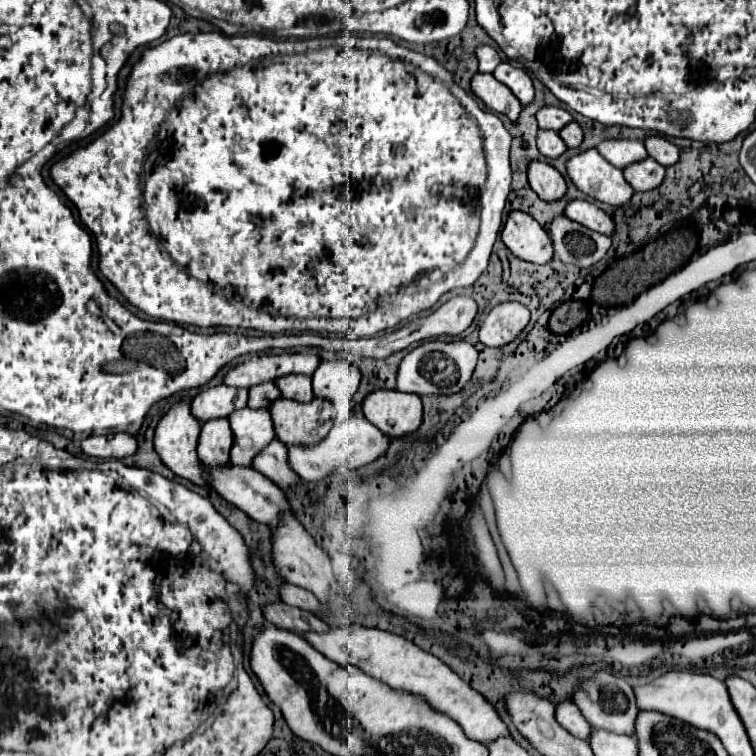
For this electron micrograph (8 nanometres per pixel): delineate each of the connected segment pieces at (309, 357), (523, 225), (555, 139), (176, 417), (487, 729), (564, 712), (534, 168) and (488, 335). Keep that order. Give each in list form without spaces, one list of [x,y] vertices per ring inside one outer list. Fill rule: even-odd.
[[[254,353],[248,361],[234,365],[226,375],[224,383],[230,387],[252,387],[262,381],[274,381],[288,373],[304,373],[312,375],[318,367],[320,359],[312,353],[280,353],[280,355],[264,355]]]
[[[510,211],[500,237],[516,257],[530,263],[548,263],[554,255],[546,231],[526,211]]]
[[[538,129],[538,149],[546,157],[558,157],[564,153],[566,145],[562,143],[560,135],[556,131],[542,131]]]
[[[180,397],[172,405],[172,409],[160,419],[160,423],[156,427],[156,433],[154,433],[154,447],[156,447],[156,453],[160,455],[160,459],[172,469],[172,473],[176,473],[178,477],[190,479],[196,485],[206,485],[208,487],[208,483],[204,483],[204,479],[200,475],[198,457],[196,457],[196,441],[198,441],[200,427],[202,425],[198,425],[198,421],[194,419],[194,415],[190,411],[190,399]]]
[[[350,623],[346,627],[330,627],[330,631],[326,631],[326,633],[306,631],[306,633],[302,633],[302,637],[310,645],[314,645],[314,649],[318,649],[322,655],[326,655],[328,659],[332,659],[340,665],[350,663],[350,665],[362,669],[366,675],[370,675],[382,683],[388,683],[392,689],[402,689],[402,691],[410,691],[414,695],[426,697],[430,707],[452,717],[462,727],[464,735],[474,741],[490,743],[498,737],[510,737],[506,723],[502,721],[502,717],[498,715],[494,705],[490,705],[490,701],[484,699],[484,695],[480,695],[470,685],[466,685],[438,657],[422,651],[418,645],[414,645],[412,641],[408,641],[396,633]]]
[[[570,701],[560,703],[556,707],[556,719],[564,729],[568,729],[572,735],[576,735],[578,739],[584,739],[584,741],[588,741],[590,731],[594,731],[590,727],[590,723],[586,723],[586,719],[580,715],[578,707],[574,703],[570,703]]]
[[[532,159],[528,163],[528,181],[530,181],[530,187],[544,201],[556,201],[566,193],[564,177],[552,165],[542,161]]]
[[[500,303],[492,307],[480,325],[480,341],[488,347],[502,347],[512,341],[530,319],[530,311],[522,303]]]

